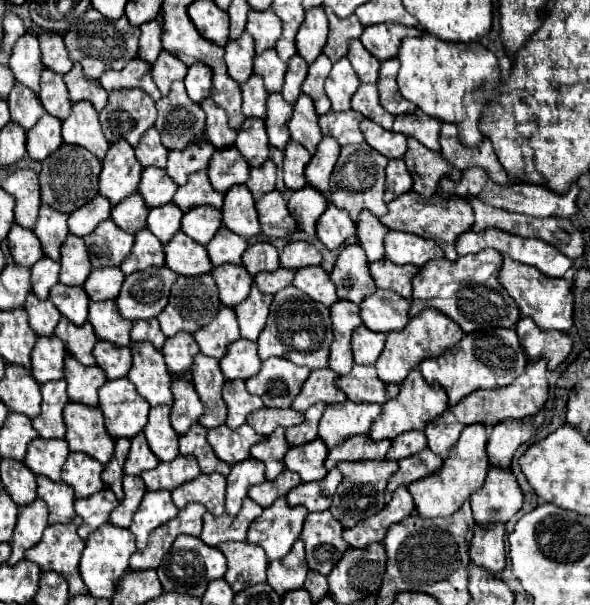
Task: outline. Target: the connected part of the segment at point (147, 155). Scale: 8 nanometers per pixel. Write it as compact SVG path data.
M148 130L144 134L144 138L140 138L138 146L136 146L136 158L138 162L148 168L148 166L166 166L166 156L168 152L164 150L162 142L160 142L160 134L156 134L156 130Z

